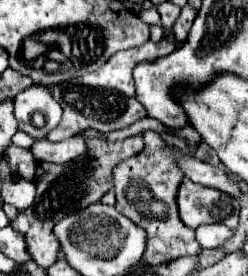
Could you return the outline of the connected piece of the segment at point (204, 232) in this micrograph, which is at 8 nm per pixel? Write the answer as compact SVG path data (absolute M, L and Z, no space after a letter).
M214 223L214 225L200 225L196 227L196 239L204 249L216 249L220 247L224 241L228 241L232 237L232 229Z

